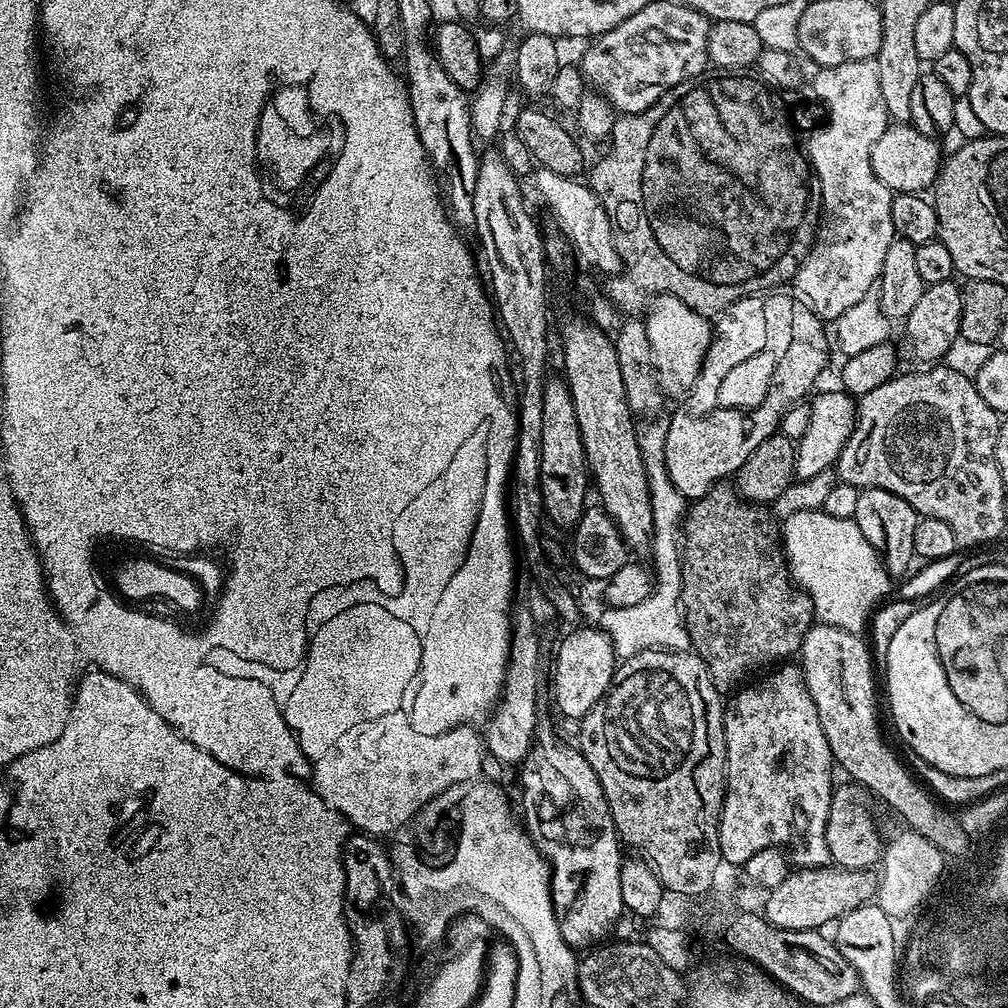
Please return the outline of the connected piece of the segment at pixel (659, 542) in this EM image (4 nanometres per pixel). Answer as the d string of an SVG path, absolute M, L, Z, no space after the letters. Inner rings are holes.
M656 418L647 421L637 429L639 449L642 450L642 462L646 466L646 478L650 486L650 508L654 510L654 530L652 531L652 562L654 567L654 587L646 602L638 602L638 606L613 608L604 610L598 620L599 627L610 638L617 657L621 661L631 658L634 654L644 652L647 648L666 648L684 650L689 647L688 627L684 624L684 609L680 603L682 590L682 525L690 507L689 501L670 482L670 474L666 470L666 430L665 419Z

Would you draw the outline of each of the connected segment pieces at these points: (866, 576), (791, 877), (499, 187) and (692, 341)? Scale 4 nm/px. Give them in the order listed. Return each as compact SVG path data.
M823 510L796 513L783 521L782 544L794 565L795 583L812 600L815 619L863 633L874 609L889 595L893 577L855 519L834 518Z
M835 866L801 868L791 871L778 886L769 889L762 909L765 920L776 928L817 931L835 923L850 910L867 903L877 889L877 881L870 872L848 870Z
M492 148L479 157L478 178L474 188L474 214L471 219L475 224L483 224L489 239L493 240L541 240L543 231L528 212L524 204L521 181L513 174L499 151Z
M661 295L660 300L648 316L643 317L646 328L646 338L650 338L652 364L656 367L656 381L664 391L665 397L687 397L704 369L704 360L708 357L708 348L714 335L713 325L709 317L698 314L673 296Z

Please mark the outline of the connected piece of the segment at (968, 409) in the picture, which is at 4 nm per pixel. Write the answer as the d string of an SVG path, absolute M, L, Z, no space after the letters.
M944 362L925 367L924 372L897 374L891 380L874 386L870 394L859 397L856 425L842 446L842 454L834 465L839 483L855 488L881 488L906 498L920 516L939 518L954 530L961 549L975 544L988 544L1004 532L1004 492L996 465L996 435L1000 429L1001 413L996 412L978 394L973 377L960 374Z

